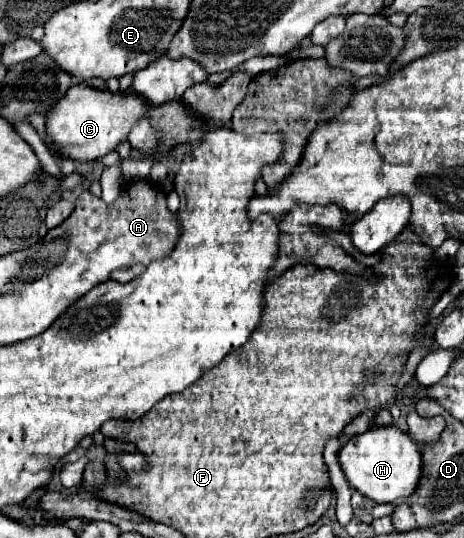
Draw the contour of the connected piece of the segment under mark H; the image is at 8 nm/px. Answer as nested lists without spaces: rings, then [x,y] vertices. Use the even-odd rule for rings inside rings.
[[[372,427],[362,435],[350,437],[350,441],[338,451],[338,463],[354,491],[376,503],[400,505],[416,489],[422,469],[422,455],[420,445],[398,427]]]

